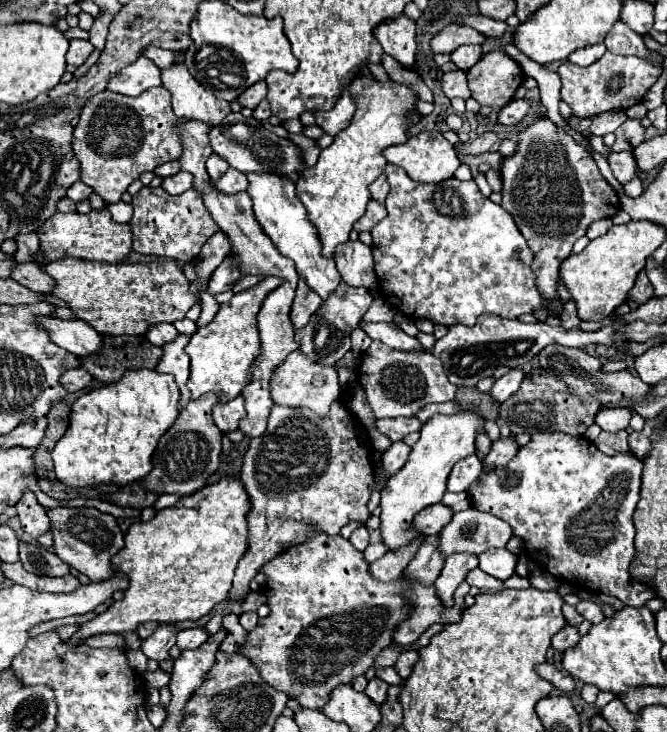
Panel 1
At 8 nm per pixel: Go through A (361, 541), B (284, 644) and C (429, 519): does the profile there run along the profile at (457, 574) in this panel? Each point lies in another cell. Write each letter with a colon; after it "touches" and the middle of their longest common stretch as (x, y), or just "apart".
A: apart
B: touches (440, 571)
C: apart

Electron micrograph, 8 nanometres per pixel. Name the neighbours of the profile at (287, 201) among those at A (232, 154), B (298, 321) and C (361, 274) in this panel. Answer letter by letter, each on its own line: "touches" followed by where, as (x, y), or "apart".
A: touches (271, 173)
B: touches (312, 289)
C: touches (337, 270)

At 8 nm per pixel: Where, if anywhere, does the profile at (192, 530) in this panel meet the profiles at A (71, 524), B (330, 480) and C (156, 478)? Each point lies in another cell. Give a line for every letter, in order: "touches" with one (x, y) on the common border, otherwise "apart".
A: touches (116, 553)
B: touches (247, 534)
C: touches (195, 491)

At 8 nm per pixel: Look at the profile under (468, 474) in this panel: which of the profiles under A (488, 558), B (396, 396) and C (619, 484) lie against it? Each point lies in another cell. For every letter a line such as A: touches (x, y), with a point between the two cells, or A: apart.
A: apart
B: apart
C: touches (475, 482)

